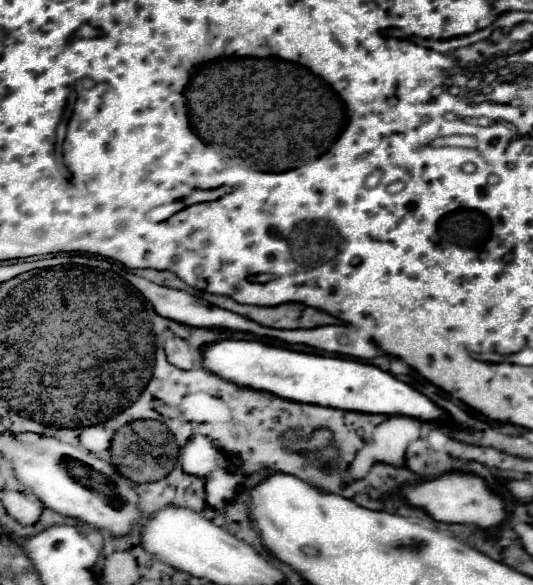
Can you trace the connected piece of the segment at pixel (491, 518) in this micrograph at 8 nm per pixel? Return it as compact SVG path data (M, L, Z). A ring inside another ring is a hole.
M446 473L432 481L408 485L402 489L402 495L408 503L426 509L436 521L444 523L472 523L482 529L496 529L506 519L502 497L492 493L484 479L468 473Z

